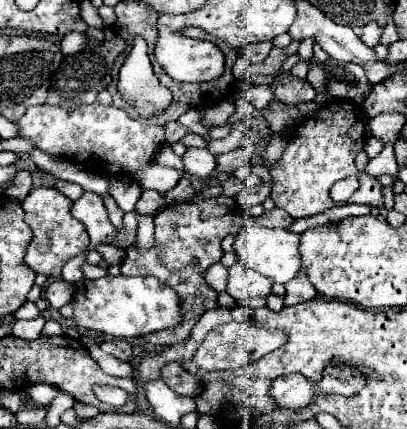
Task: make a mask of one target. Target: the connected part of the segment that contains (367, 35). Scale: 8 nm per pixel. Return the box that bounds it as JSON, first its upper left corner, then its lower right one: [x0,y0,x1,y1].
[360,23,382,47]

